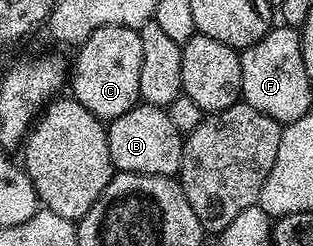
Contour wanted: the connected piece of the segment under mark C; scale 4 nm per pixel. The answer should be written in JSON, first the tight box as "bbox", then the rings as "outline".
{"bbox":[67,27,143,121],"outline":[[[100,27],[76,48],[75,54],[77,60],[71,63],[67,83],[70,88],[73,86],[72,98],[77,99],[87,113],[95,113],[97,119],[108,121],[123,117],[123,113],[138,106],[141,98],[139,65],[143,65],[140,31],[126,27]]]}

